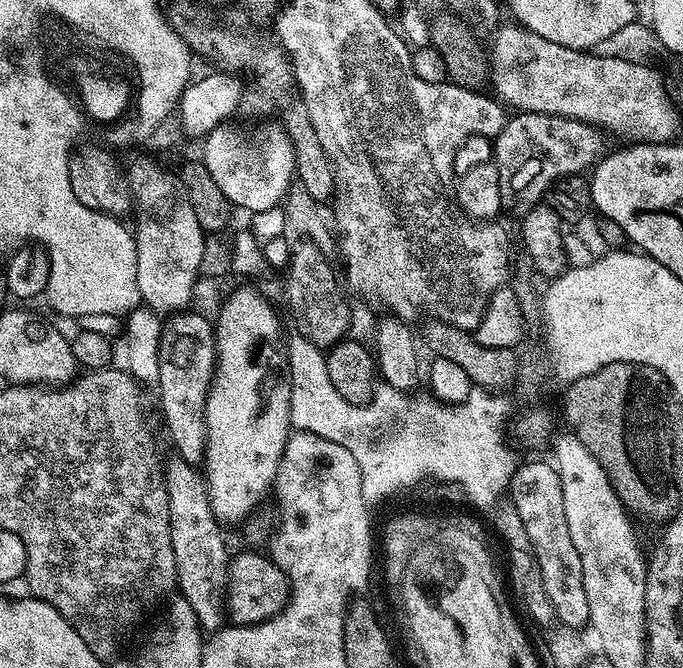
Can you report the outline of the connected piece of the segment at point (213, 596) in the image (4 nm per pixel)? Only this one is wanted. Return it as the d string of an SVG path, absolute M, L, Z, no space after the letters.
M173 459L164 464L164 481L170 510L170 542L174 546L178 590L183 599L190 602L201 629L216 630L226 620L230 551L224 541L225 529L212 512L208 482L203 471L186 460Z

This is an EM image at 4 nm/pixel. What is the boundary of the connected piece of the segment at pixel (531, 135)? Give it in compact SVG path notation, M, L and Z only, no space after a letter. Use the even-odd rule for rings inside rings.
M517 111L513 116L516 116L513 120L512 117L505 119L504 129L494 137L494 163L501 180L503 211L515 218L522 218L549 195L557 180L564 176L587 173L601 159L601 133L593 125L583 124L581 120L567 120L565 116L551 116L545 112Z

